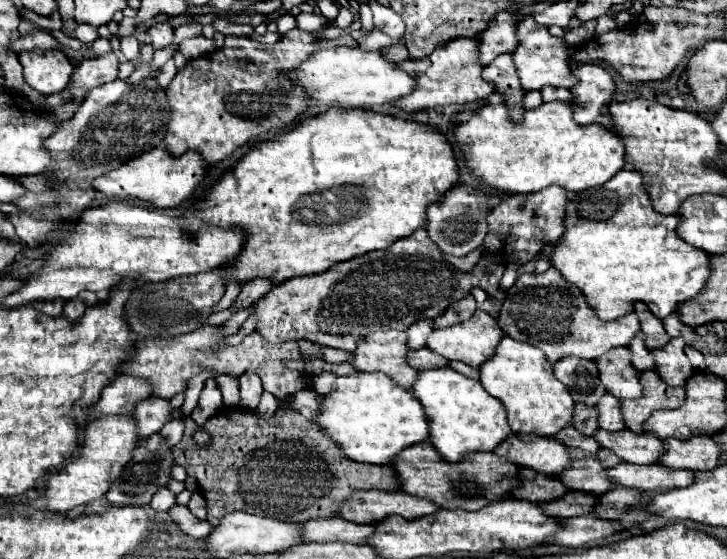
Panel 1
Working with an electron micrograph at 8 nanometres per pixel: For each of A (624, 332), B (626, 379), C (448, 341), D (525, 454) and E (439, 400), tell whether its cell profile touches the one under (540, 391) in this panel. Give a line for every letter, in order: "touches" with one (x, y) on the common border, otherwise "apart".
A: touches (533, 345)
B: apart
C: touches (491, 352)
D: touches (532, 434)
E: touches (498, 402)

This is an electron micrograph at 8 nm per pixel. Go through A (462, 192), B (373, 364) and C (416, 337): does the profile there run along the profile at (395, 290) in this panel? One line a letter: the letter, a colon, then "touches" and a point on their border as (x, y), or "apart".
A: touches (430, 239)
B: touches (374, 330)
C: touches (418, 321)

